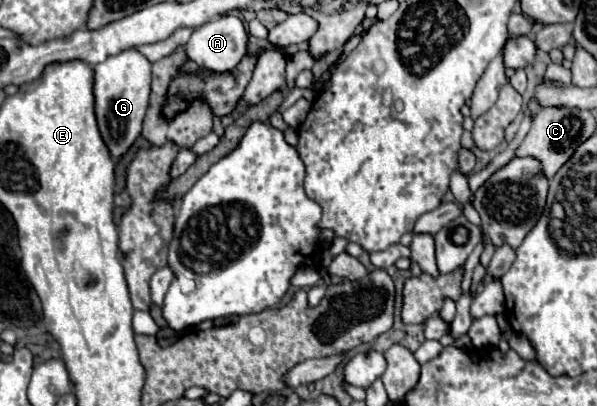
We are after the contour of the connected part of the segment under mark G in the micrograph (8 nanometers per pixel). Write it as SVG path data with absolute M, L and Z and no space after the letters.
M126 49L110 55L106 61L94 65L94 97L96 97L96 117L98 127L114 157L124 155L142 131L142 121L150 99L150 71L152 63L138 51Z

